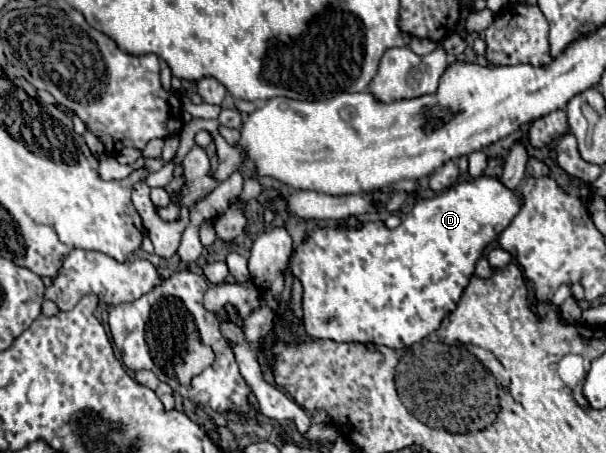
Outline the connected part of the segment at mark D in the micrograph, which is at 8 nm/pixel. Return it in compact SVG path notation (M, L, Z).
M481 175L475 177L471 181L463 181L457 183L455 187L445 189L439 197L431 197L431 199L419 199L413 209L407 213L407 217L403 219L403 223L397 229L387 229L383 225L383 221L369 221L363 225L363 229L355 229L355 231L343 231L343 229L329 229L329 227L317 227L309 239L305 243L301 243L293 255L293 275L299 277L299 281L303 283L303 327L307 331L307 335L311 339L333 339L333 341L357 341L357 343L375 343L375 345L385 345L385 347L393 347L393 349L401 349L401 347L411 347L413 343L419 343L421 339L425 339L427 335L431 335L433 331L437 331L437 327L441 325L443 317L447 313L451 313L461 297L461 291L467 287L469 277L475 271L475 263L477 259L483 255L485 245L493 243L497 239L497 235L513 221L513 217L519 213L523 205L523 199L519 197L517 191L511 191L509 187L505 187L499 179L489 177L489 175Z

